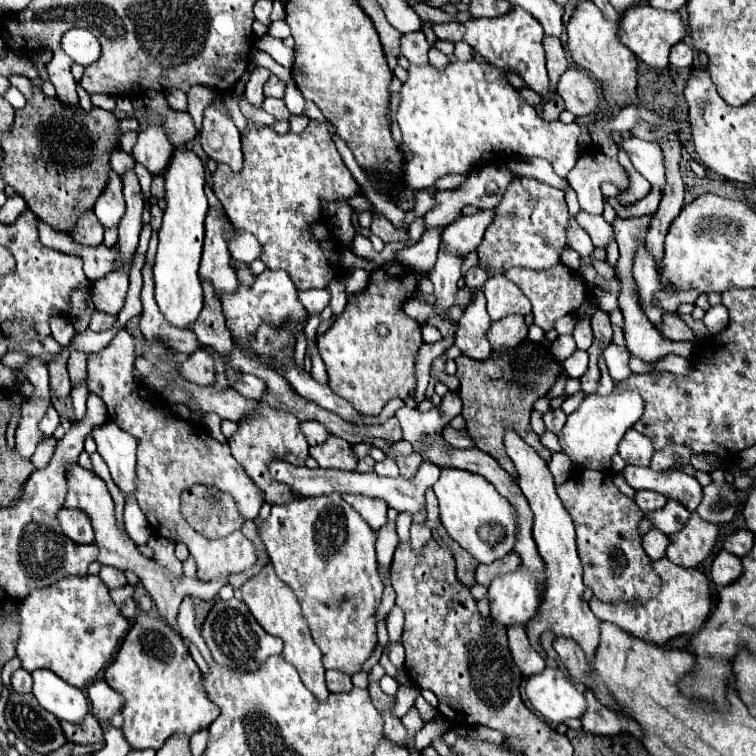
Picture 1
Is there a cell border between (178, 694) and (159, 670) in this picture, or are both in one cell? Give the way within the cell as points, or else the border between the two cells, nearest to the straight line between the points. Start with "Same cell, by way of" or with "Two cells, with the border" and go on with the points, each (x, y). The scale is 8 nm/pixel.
Same cell, by way of (162, 682)

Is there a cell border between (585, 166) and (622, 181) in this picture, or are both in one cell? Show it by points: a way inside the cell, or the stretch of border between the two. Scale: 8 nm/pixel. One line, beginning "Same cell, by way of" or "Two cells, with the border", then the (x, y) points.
Same cell, by way of (604, 166)

